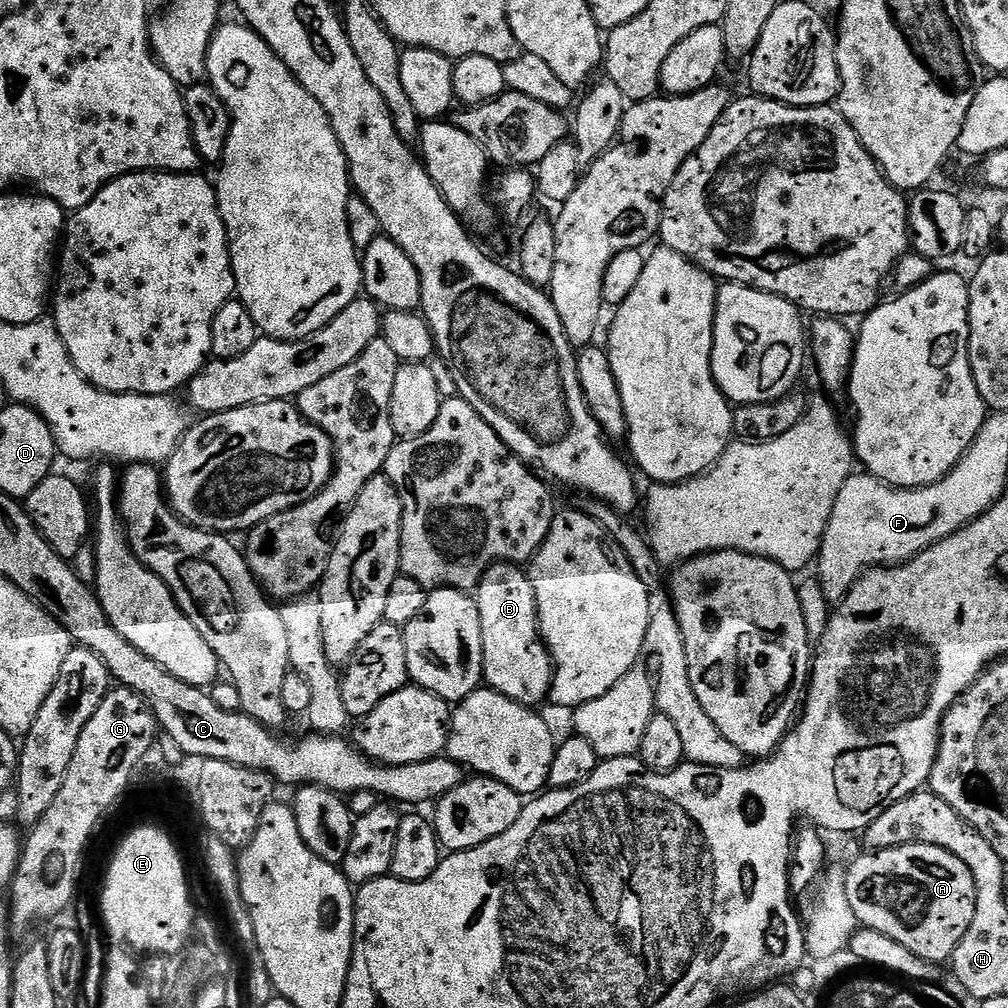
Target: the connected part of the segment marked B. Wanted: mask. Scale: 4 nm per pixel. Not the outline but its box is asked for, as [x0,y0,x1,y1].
[474,564,552,709]

